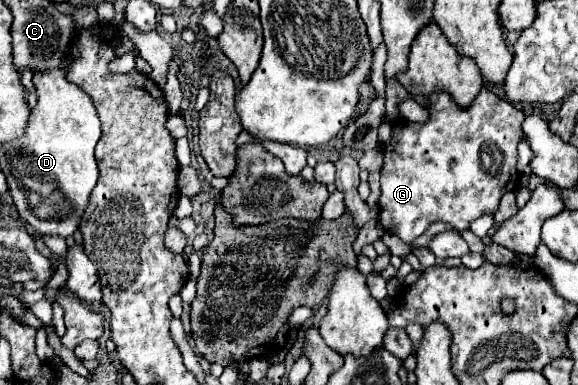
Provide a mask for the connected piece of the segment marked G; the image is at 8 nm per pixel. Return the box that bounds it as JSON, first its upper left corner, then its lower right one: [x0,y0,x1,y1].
[380,88,522,244]

